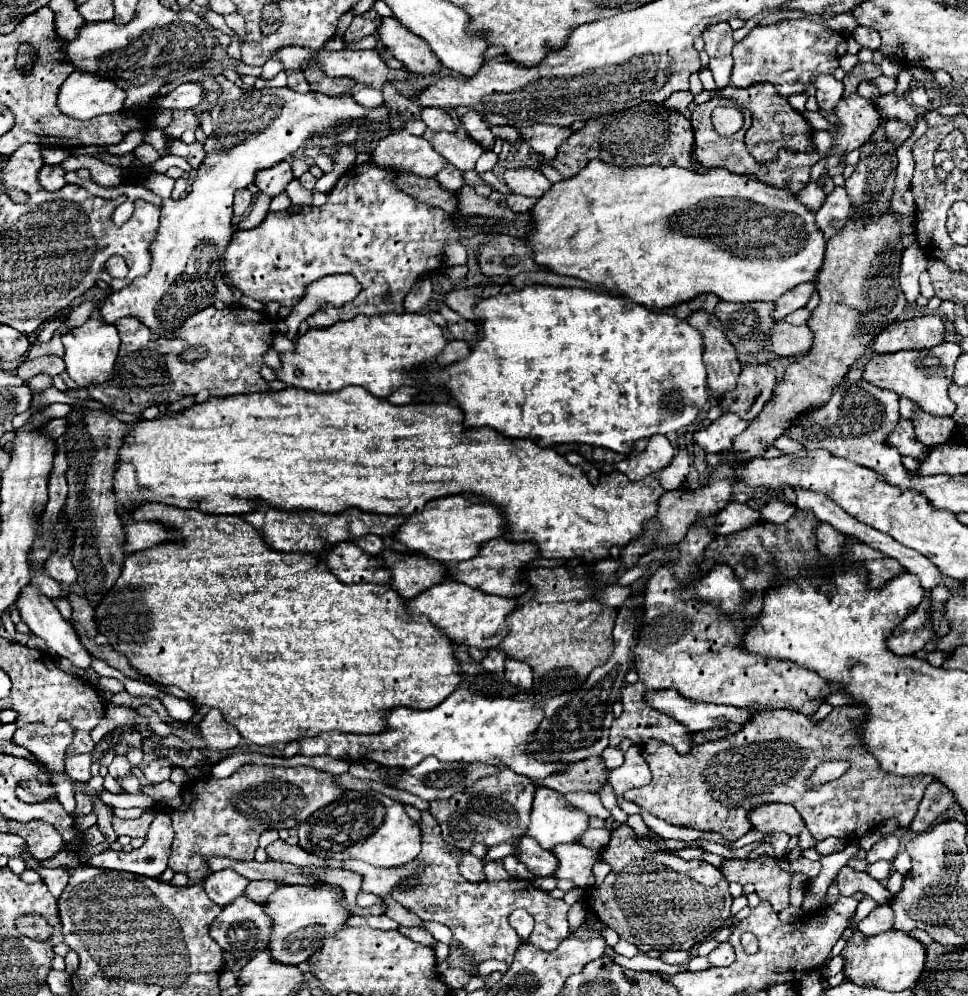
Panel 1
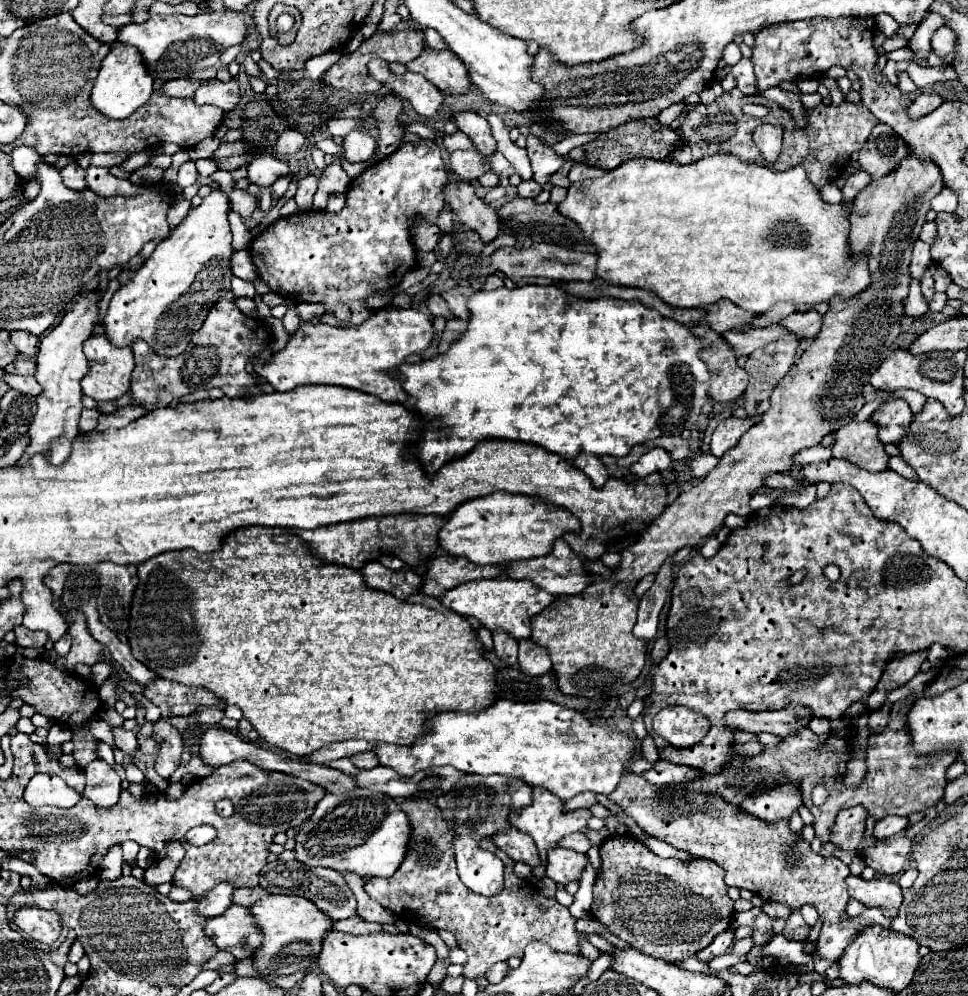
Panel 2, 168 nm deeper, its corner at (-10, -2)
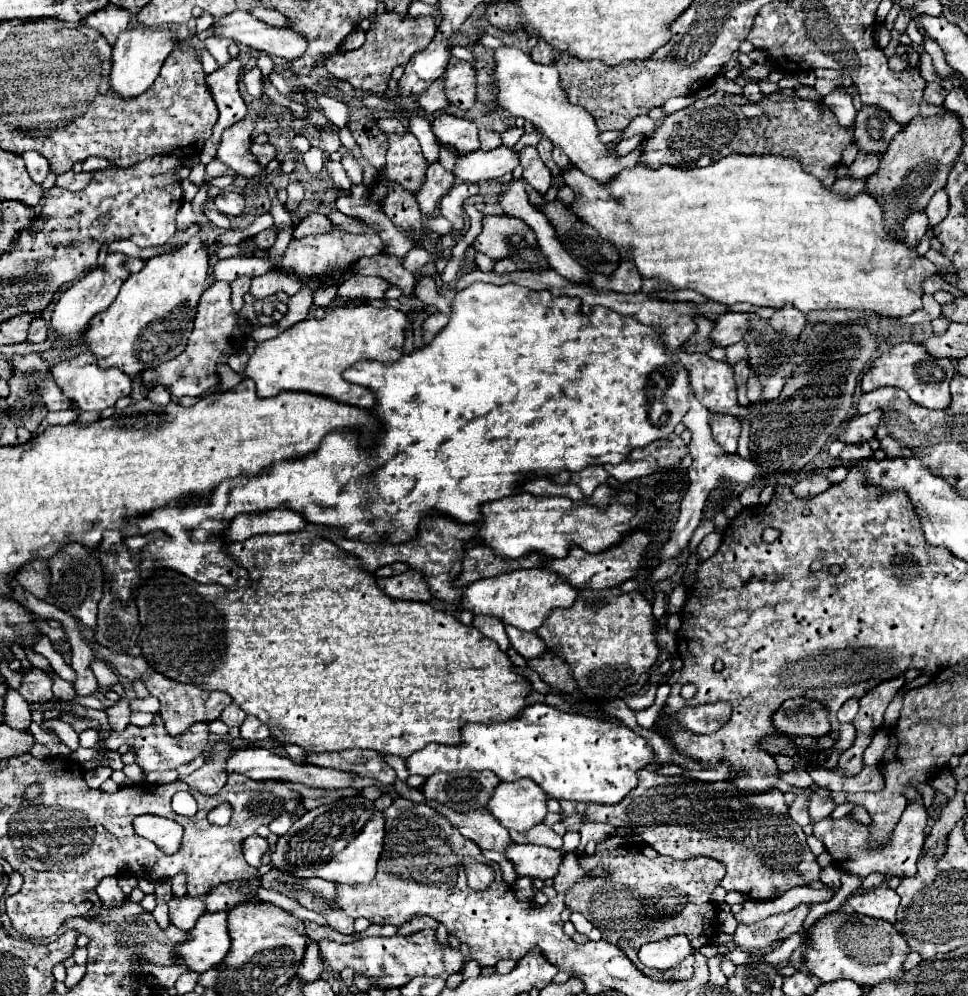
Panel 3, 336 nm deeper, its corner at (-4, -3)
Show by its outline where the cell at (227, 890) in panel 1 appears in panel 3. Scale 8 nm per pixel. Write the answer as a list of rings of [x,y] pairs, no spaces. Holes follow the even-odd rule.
[[[182,896],[182,898],[172,898],[168,902],[170,908],[170,924],[190,932],[198,920],[198,916],[204,914],[204,902],[194,896]]]

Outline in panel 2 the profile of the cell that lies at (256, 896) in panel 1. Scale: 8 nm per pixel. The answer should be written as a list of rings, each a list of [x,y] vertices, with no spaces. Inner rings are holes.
[[[238,887],[236,895],[234,895],[234,903],[252,907],[264,895],[266,895],[266,891],[262,891],[262,887],[252,887],[252,889],[250,887]]]

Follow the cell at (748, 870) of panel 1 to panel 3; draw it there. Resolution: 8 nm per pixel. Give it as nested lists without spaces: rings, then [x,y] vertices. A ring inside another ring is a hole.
[[[642,770],[638,788],[630,792],[622,804],[614,804],[614,808],[588,804],[584,822],[606,822],[616,828],[626,826],[658,854],[678,860],[686,860],[690,856],[716,858],[726,864],[726,878],[720,886],[726,892],[734,890],[750,894],[754,900],[778,898],[794,886],[818,880],[822,872],[816,864],[816,856],[806,844],[806,834],[790,818],[784,794],[778,790],[744,794],[730,782],[702,782]],[[768,838],[774,838],[776,844]],[[770,846],[776,850],[776,862],[770,862]],[[760,850],[762,862],[758,862]]]

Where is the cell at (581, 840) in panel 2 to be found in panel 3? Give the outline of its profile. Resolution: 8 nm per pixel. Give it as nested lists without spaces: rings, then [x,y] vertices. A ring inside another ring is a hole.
[[[536,824],[526,832],[510,832],[510,838],[518,844],[536,844],[536,846],[550,846],[562,848],[562,836],[558,836],[550,826]]]

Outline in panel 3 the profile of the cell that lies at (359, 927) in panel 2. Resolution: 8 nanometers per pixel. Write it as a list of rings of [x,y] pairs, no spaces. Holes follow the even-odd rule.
[[[306,920],[306,936],[314,942],[320,942],[320,940],[334,940],[334,942],[354,942],[356,936],[350,934],[350,936],[344,936],[340,932],[336,932],[334,928],[328,928],[328,926],[318,926],[316,922],[310,922]]]

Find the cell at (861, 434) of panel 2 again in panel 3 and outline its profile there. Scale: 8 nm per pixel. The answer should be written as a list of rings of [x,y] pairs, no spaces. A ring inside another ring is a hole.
[[[848,444],[840,454],[840,458],[848,460],[848,462],[860,460],[860,458],[870,458],[870,456],[872,456],[872,450],[868,444]]]

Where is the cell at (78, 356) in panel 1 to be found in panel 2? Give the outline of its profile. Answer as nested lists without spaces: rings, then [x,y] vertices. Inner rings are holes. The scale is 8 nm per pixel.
[[[92,335],[84,343],[84,355],[90,365],[88,373],[80,381],[84,395],[88,395],[96,401],[114,401],[116,397],[128,393],[130,373],[134,369],[134,355],[132,355],[130,347],[118,347],[106,335]]]

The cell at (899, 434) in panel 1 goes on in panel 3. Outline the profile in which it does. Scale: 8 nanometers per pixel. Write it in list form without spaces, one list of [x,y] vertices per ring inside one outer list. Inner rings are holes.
[[[874,410],[874,412],[868,412],[864,416],[850,418],[846,422],[844,430],[838,432],[838,440],[844,442],[844,444],[858,444],[858,442],[864,442],[864,440],[868,442],[870,438],[874,438],[880,416],[882,416],[882,412]]]

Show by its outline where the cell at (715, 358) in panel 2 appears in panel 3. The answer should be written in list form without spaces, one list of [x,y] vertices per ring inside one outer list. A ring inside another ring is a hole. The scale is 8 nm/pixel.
[[[678,352],[678,358],[688,370],[690,386],[702,406],[714,414],[732,414],[738,418],[746,418],[750,414],[750,408],[744,408],[738,402],[732,366],[712,360],[706,354]]]

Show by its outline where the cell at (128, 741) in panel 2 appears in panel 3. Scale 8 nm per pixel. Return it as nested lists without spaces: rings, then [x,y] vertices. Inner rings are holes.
[[[120,698],[116,704],[112,704],[108,710],[108,722],[110,722],[110,730],[114,732],[122,732],[128,726],[128,718],[130,718],[130,700],[128,698]]]

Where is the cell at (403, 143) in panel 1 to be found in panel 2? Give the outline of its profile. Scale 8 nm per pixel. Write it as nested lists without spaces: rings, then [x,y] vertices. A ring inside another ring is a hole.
[[[452,151],[448,155],[448,169],[462,181],[474,181],[488,171],[482,165],[482,155],[478,151]]]

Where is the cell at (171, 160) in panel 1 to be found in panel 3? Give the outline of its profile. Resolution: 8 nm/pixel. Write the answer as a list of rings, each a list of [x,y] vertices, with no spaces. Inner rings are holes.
[[[232,190],[228,192],[222,192],[220,196],[214,198],[214,206],[218,212],[226,214],[226,216],[240,216],[244,212],[244,196],[242,194],[236,194]]]

